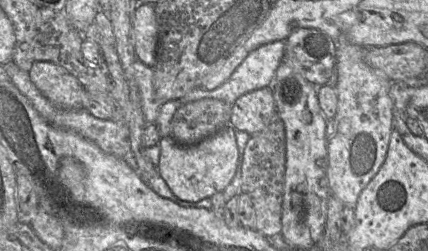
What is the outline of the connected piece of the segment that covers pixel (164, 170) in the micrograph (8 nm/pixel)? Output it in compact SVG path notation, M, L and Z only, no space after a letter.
M226 125L194 145L181 145L171 136L161 137L158 144L160 154L157 171L172 193L181 200L197 202L211 198L215 193L222 192L235 175L238 147L235 129L231 125Z

